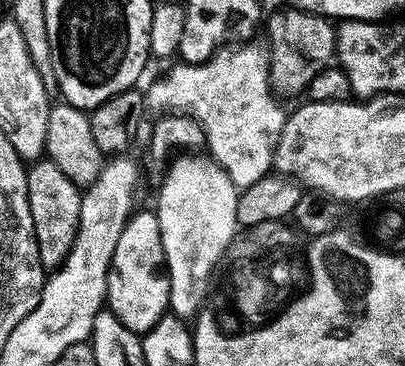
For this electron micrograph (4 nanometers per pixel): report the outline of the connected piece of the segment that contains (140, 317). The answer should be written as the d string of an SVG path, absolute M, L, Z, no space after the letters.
M136 211L128 220L117 250L113 250L111 269L107 275L106 307L129 330L137 334L148 332L161 317L169 312L169 278L167 259L161 242L159 217L154 211Z

